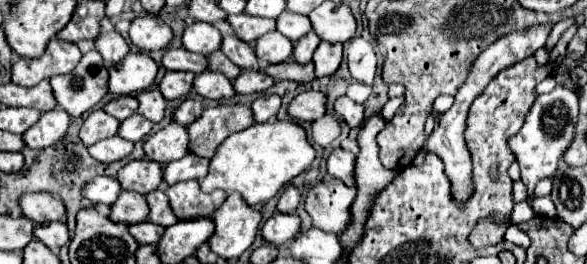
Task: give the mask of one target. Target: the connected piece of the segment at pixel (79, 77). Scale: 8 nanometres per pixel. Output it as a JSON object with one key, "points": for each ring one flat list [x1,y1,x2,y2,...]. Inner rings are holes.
{"points":[[90,50,82,56,80,64,62,76,50,78,56,102,72,118,92,110,108,92,108,68,102,64,100,54]]}

